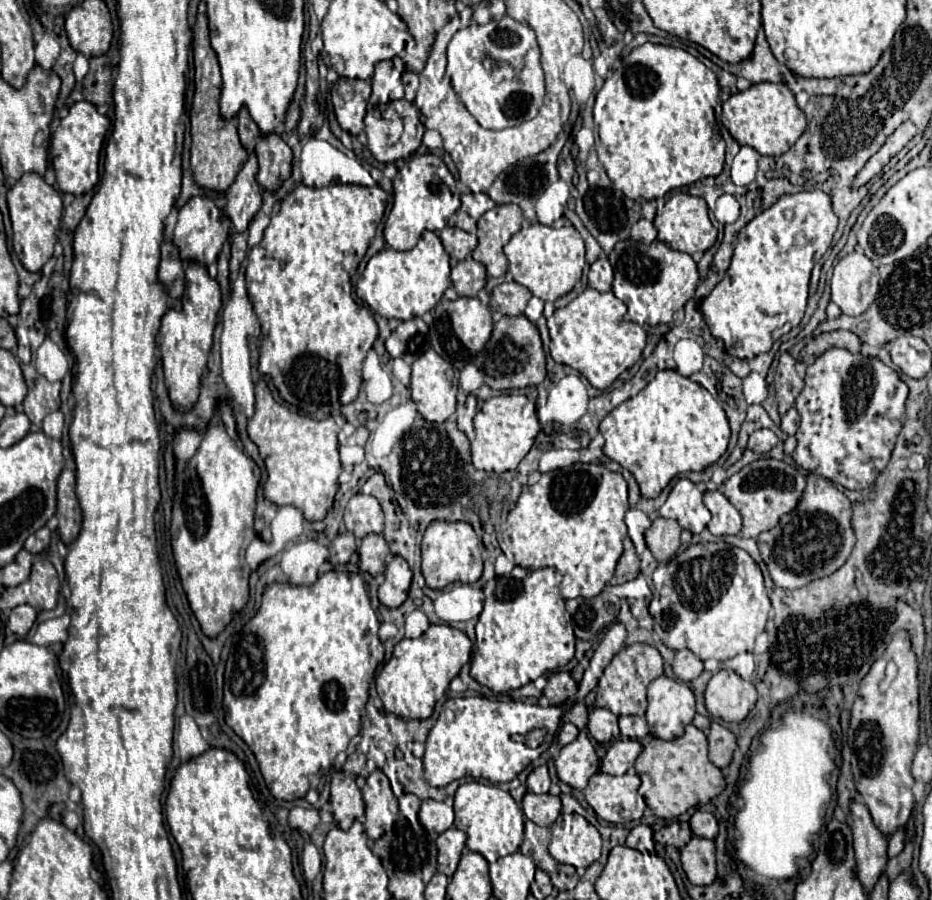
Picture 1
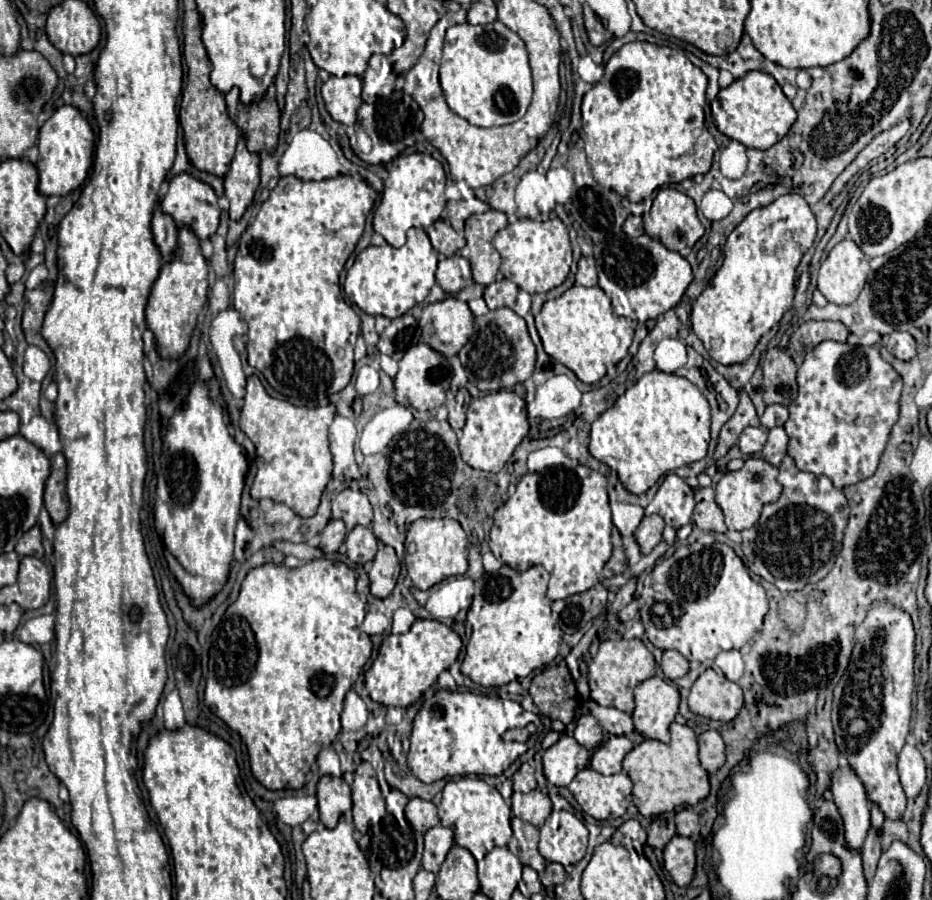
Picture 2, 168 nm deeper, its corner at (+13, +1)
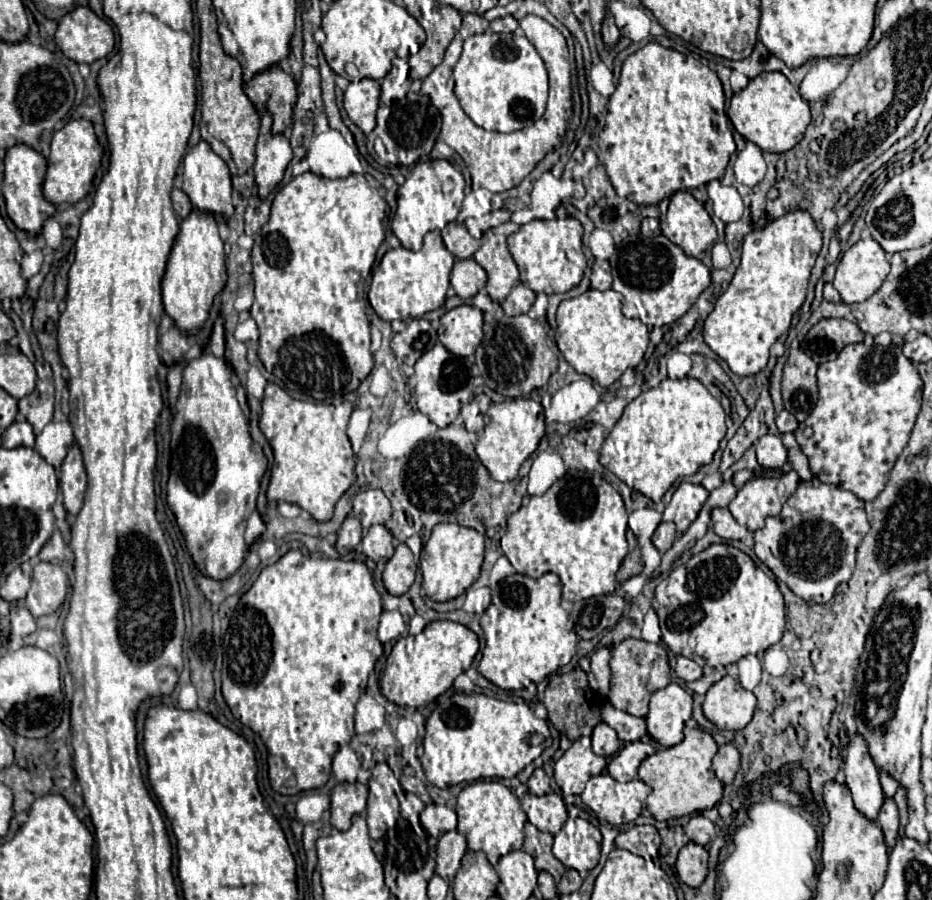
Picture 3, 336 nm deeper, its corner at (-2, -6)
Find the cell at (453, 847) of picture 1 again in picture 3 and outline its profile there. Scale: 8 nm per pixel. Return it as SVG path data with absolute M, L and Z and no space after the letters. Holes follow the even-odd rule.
M457 830L443 834L437 844L437 870L435 872L451 882L459 870L459 862L465 852L467 852L467 842Z

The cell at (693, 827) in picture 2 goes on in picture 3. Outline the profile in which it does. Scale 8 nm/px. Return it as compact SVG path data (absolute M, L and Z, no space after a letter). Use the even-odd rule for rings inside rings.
M695 814L691 816L691 820L687 822L687 828L685 828L685 834L689 836L691 842L695 844L701 844L701 846L707 846L713 838L715 838L715 826L709 818L701 816L701 814Z

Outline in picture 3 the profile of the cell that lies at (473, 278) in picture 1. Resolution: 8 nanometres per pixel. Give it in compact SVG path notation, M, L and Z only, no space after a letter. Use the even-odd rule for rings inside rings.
M457 260L451 272L451 286L461 298L473 298L487 284L485 270L473 260Z

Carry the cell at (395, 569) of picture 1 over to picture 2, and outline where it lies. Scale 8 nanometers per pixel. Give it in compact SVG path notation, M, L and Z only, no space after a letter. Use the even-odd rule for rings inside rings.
M382 545L372 561L372 569L368 573L370 577L370 591L374 597L388 597L398 581L400 575L400 561L392 547Z

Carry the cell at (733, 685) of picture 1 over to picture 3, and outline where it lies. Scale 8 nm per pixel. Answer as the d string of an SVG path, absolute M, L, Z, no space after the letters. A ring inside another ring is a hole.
M731 676L715 682L703 702L703 714L721 730L743 730L755 712L755 694L747 692Z

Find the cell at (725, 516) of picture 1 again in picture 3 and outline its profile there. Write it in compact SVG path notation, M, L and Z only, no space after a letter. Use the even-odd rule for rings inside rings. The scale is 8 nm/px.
M713 508L711 510L711 522L713 522L715 534L721 538L743 540L747 534L747 528L739 526L727 508Z

